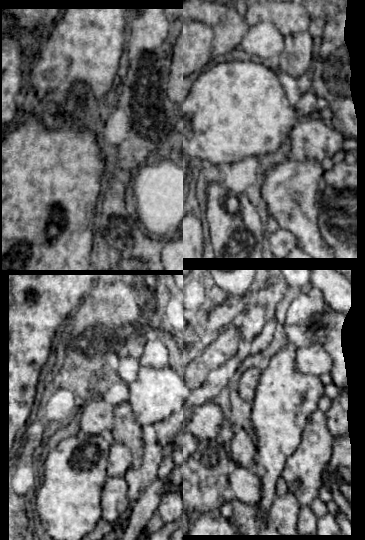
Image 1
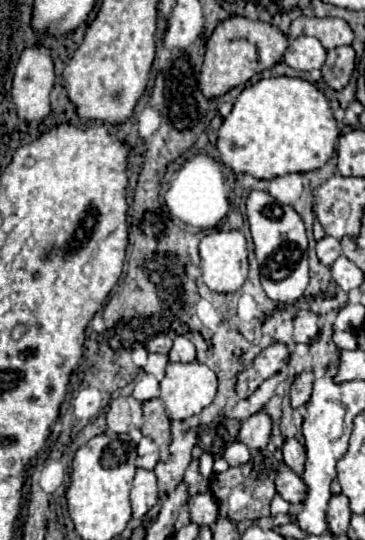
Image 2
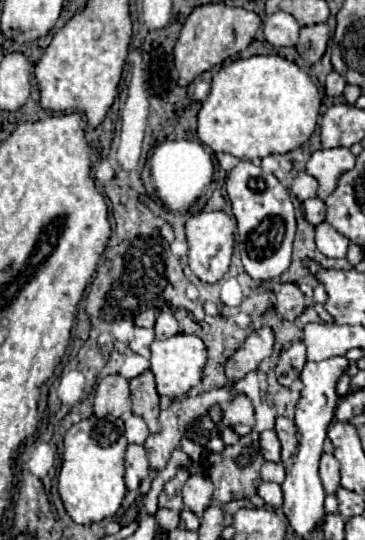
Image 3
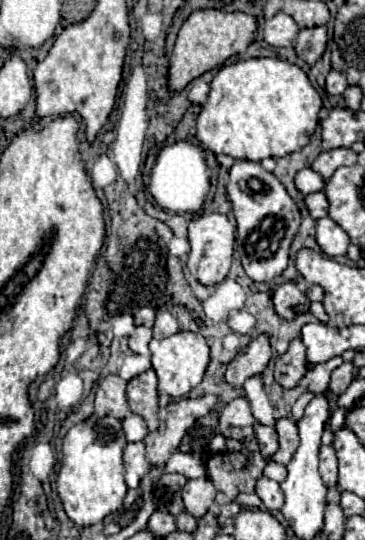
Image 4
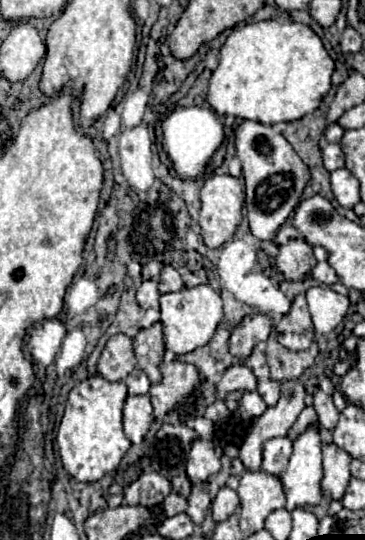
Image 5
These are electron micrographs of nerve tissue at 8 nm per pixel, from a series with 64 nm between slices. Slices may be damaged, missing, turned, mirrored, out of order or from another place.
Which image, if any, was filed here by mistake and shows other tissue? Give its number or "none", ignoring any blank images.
none

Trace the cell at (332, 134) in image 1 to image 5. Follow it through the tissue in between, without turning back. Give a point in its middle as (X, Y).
(352, 93)

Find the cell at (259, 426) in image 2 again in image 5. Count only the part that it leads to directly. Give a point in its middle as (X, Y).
(238, 377)

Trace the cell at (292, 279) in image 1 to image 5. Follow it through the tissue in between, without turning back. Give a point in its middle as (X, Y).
(346, 187)

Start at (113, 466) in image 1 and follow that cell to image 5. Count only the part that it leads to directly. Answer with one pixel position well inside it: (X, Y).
(138, 383)

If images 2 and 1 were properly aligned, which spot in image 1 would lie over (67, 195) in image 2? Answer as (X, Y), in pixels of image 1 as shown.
(31, 202)

